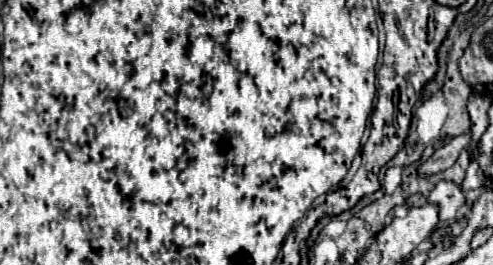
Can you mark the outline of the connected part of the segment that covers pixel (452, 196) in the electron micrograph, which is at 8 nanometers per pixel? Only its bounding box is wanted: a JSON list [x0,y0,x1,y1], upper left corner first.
[428,181,466,221]

